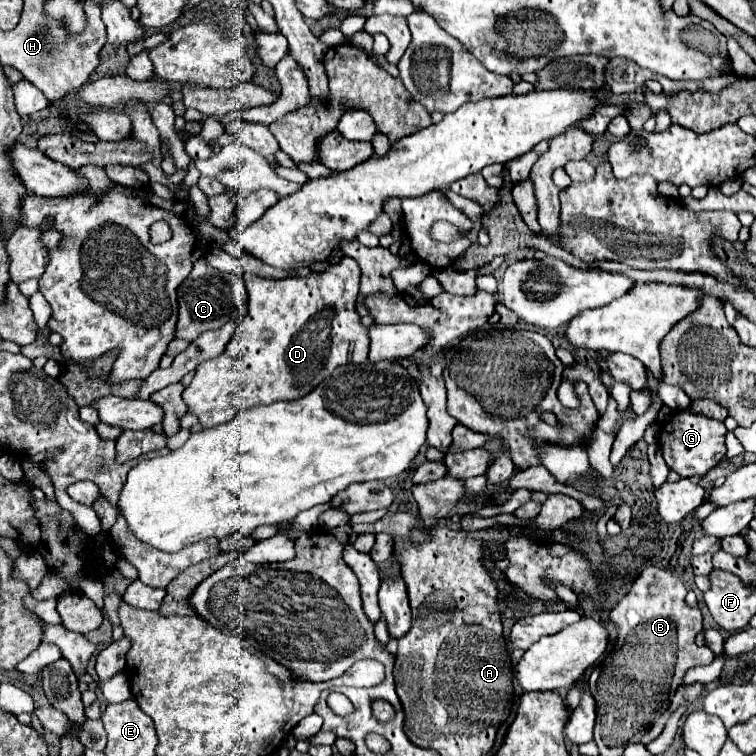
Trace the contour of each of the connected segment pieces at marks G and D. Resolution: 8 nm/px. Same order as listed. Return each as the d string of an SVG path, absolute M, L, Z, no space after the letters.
M680 410L668 424L662 426L658 434L658 444L670 470L678 472L682 478L700 478L714 466L718 466L720 460L726 458L726 442L724 442L726 432L728 430L720 420Z
M348 256L342 258L338 264L330 266L326 272L314 272L310 276L296 276L296 278L284 278L284 280L264 280L264 278L258 278L254 274L244 274L242 280L248 288L248 296L250 296L250 304L248 304L248 314L244 316L242 324L238 326L236 334L232 336L232 340L228 342L226 350L212 358L212 360L206 360L204 364L200 364L196 368L196 374L194 374L194 380L190 382L190 386L184 390L184 402L188 406L188 412L196 414L202 428L212 428L212 426L218 426L222 422L228 422L232 418L230 412L240 412L240 410L248 410L252 406L260 406L260 404L272 404L272 402L280 402L280 400L298 400L302 396L306 396L308 392L312 392L312 388L316 388L318 384L322 384L328 376L332 376L332 372L338 368L338 366L344 366L344 364L360 364L364 360L368 360L368 348L370 348L370 338L368 338L368 328L360 324L360 314L356 312L356 300L359 296L361 271L358 263Z

